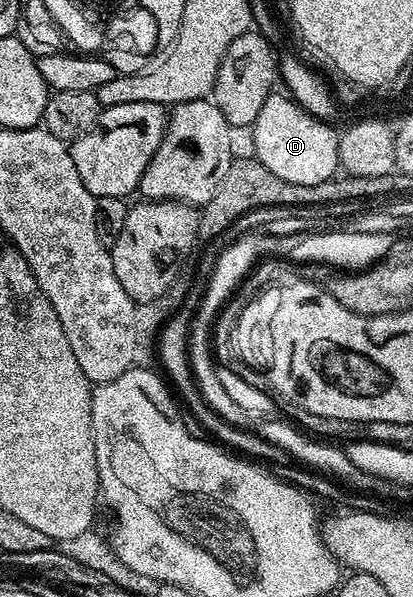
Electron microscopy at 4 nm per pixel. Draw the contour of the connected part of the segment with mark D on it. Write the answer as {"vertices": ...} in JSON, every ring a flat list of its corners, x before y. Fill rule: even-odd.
{"vertices":[[275,94,264,102,256,122,253,155,272,174,284,178,284,182,296,182,296,186,316,186,316,182,335,179,339,171,337,131,329,123,316,119,306,113,294,99,286,94],[335,171,335,172,334,172]]}

